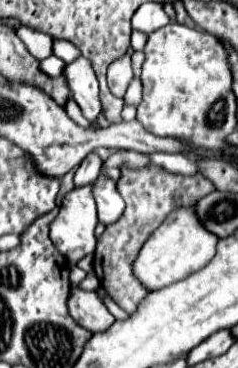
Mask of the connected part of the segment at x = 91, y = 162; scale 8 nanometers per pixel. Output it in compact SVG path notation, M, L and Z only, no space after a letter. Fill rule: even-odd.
M89 154L77 168L75 172L75 186L87 186L87 184L93 184L95 178L99 176L101 172L101 158L97 154Z

